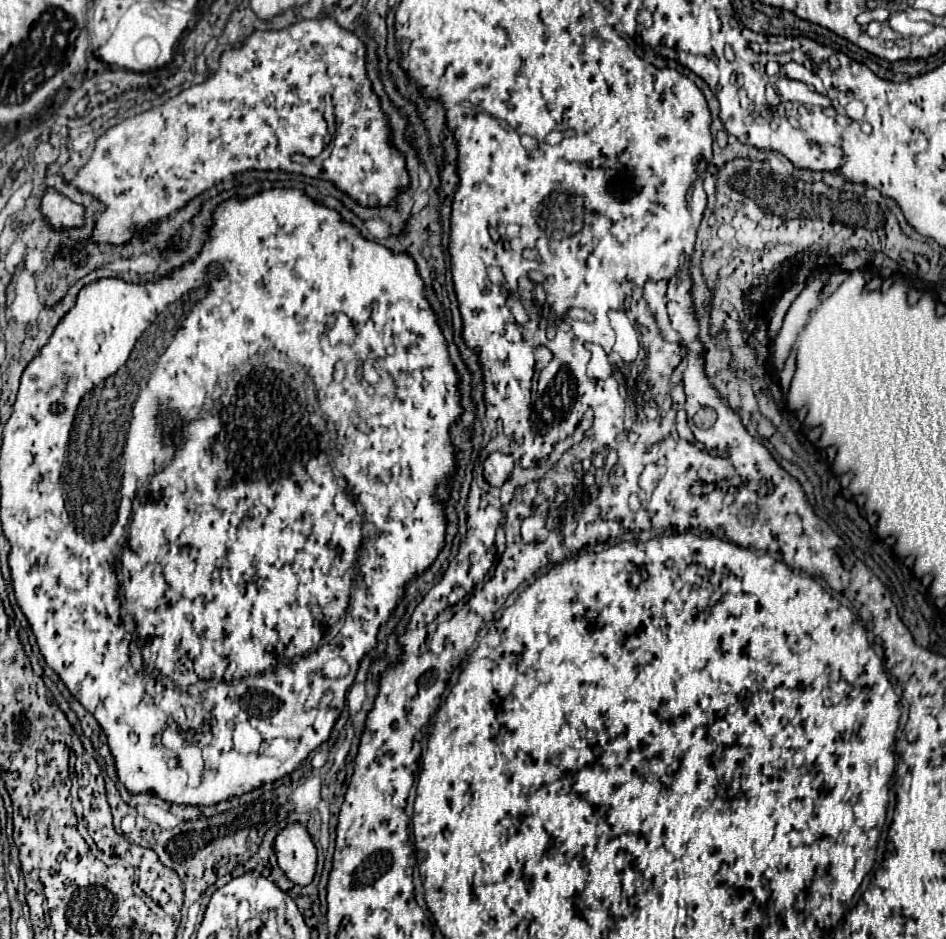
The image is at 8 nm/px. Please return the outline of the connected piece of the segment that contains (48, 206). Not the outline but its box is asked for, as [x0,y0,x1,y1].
[41,188,83,230]

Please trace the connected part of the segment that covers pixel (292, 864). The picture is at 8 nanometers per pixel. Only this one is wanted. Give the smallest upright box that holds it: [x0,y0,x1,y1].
[275,824,317,886]

